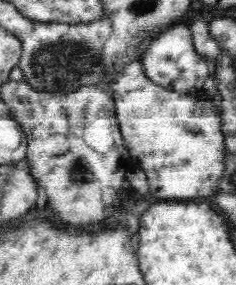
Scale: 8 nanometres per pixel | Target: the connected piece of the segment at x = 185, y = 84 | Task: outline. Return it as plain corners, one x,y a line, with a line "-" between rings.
169,25
159,31
142,57
145,74
152,82
179,93
201,94
202,86
211,72
211,65
206,63
205,56
195,49
191,30
185,25

